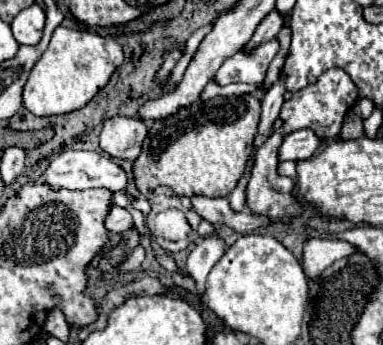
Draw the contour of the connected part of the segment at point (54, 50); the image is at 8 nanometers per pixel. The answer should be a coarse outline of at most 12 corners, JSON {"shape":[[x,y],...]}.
{"shape":[[57,27],[23,87],[37,117],[85,107],[123,63],[113,37]]}

